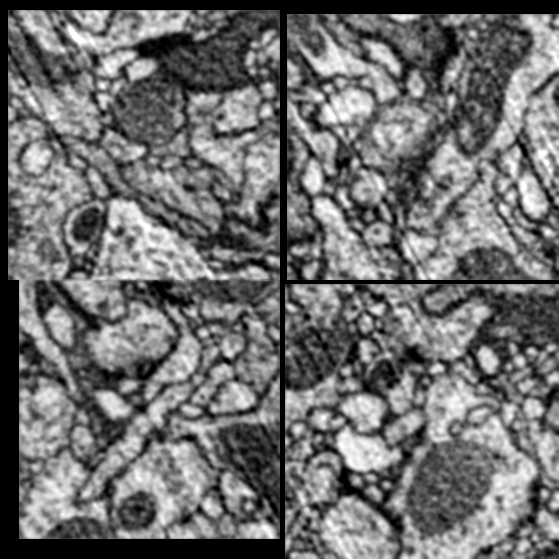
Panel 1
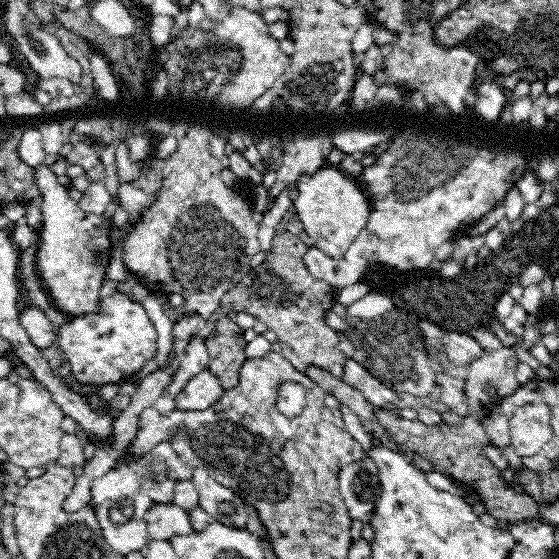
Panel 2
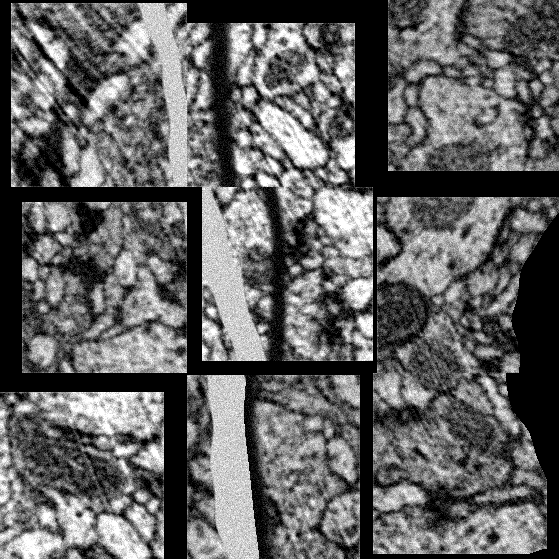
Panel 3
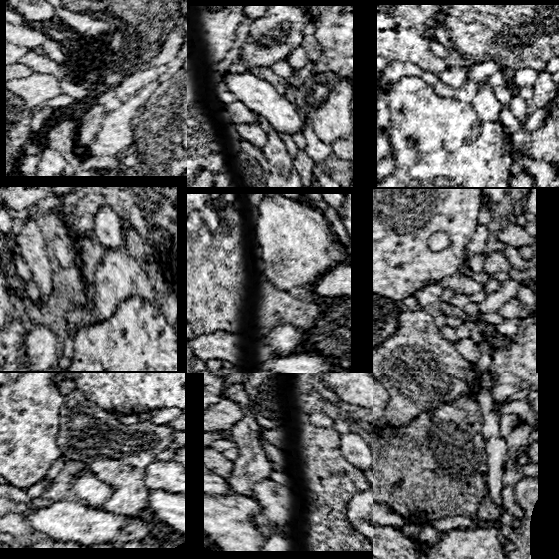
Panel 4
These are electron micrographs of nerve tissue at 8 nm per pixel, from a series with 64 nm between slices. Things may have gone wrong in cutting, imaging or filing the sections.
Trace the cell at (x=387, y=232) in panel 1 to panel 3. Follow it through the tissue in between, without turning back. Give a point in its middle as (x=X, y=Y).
(x=126, y=268)

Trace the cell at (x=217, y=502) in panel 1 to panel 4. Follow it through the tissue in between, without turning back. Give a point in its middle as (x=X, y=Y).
(x=208, y=456)

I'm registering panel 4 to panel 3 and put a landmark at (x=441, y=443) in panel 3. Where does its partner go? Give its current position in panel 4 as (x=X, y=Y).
(x=422, y=464)

